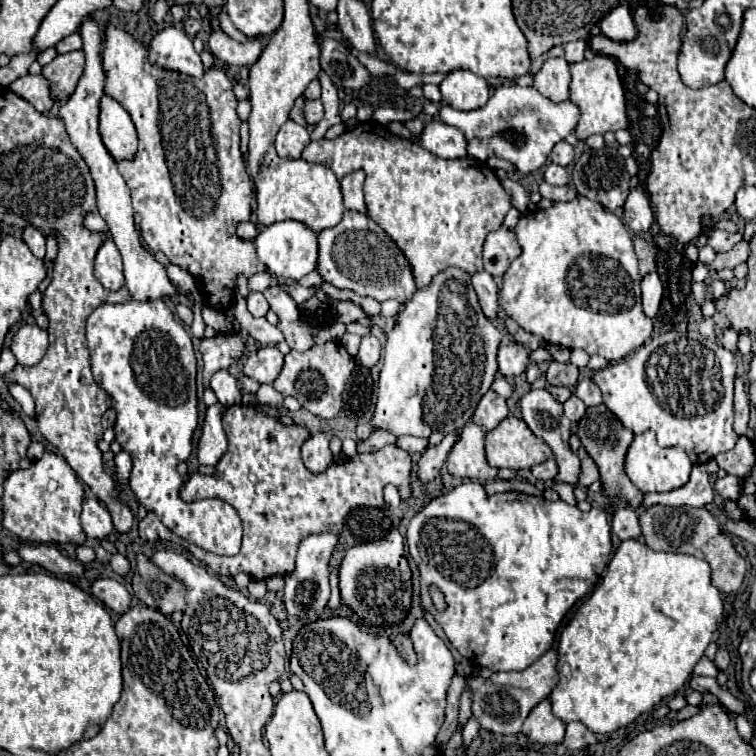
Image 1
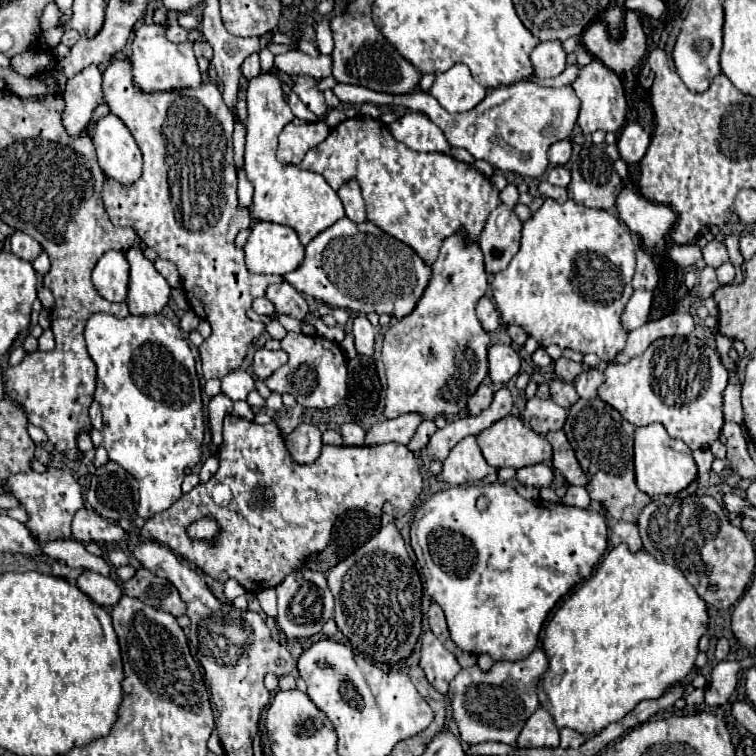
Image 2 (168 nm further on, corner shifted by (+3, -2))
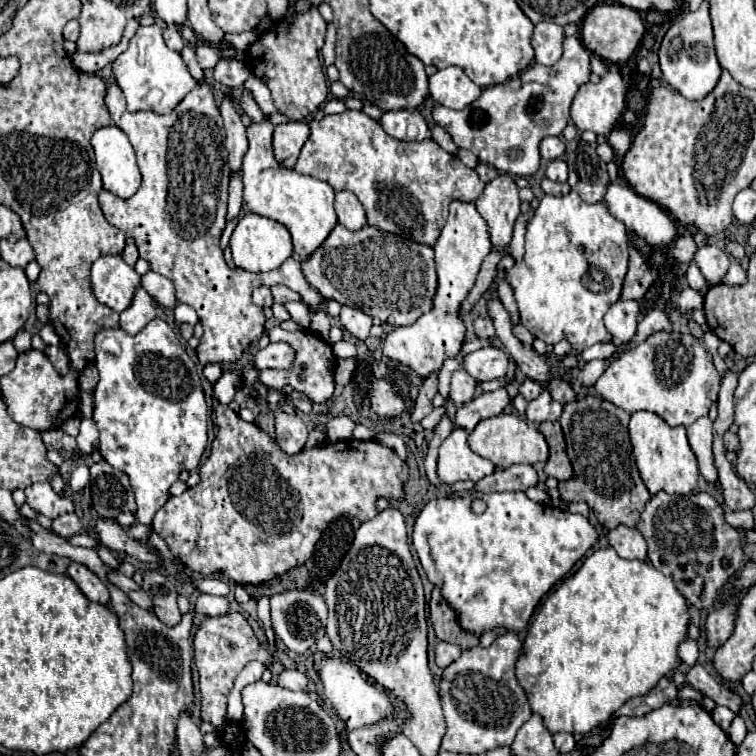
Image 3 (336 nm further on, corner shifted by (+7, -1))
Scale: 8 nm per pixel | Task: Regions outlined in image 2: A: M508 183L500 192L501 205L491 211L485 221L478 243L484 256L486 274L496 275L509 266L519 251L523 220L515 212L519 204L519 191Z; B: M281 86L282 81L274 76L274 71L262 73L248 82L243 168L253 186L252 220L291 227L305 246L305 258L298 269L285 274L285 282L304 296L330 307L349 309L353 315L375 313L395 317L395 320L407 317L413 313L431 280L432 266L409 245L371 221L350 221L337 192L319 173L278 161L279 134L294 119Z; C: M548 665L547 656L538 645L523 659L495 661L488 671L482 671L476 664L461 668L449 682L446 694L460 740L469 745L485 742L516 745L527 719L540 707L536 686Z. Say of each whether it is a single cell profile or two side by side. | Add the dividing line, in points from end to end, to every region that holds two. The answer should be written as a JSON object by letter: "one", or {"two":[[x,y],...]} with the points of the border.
{"A":"one","B":{"two":[[346,216],[342,216],[322,230],[306,246]]},"C":"one"}

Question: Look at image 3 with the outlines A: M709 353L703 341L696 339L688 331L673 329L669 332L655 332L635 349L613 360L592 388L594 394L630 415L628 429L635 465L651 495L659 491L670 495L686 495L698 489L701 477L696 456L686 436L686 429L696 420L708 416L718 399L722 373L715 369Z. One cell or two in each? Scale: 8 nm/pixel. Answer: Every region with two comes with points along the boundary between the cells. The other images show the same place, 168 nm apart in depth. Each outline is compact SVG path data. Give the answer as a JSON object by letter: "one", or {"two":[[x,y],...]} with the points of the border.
{"A":{"two":[[629,414],[640,410],[652,411],[669,426],[682,426],[685,429]]}}

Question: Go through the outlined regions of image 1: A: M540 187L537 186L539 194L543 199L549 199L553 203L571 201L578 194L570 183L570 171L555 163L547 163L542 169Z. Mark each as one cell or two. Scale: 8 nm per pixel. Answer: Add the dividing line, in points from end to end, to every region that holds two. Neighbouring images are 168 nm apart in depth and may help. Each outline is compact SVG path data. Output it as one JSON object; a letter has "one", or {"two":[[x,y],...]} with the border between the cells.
{"A":{"two":[[541,179],[553,185],[570,185]]}}

